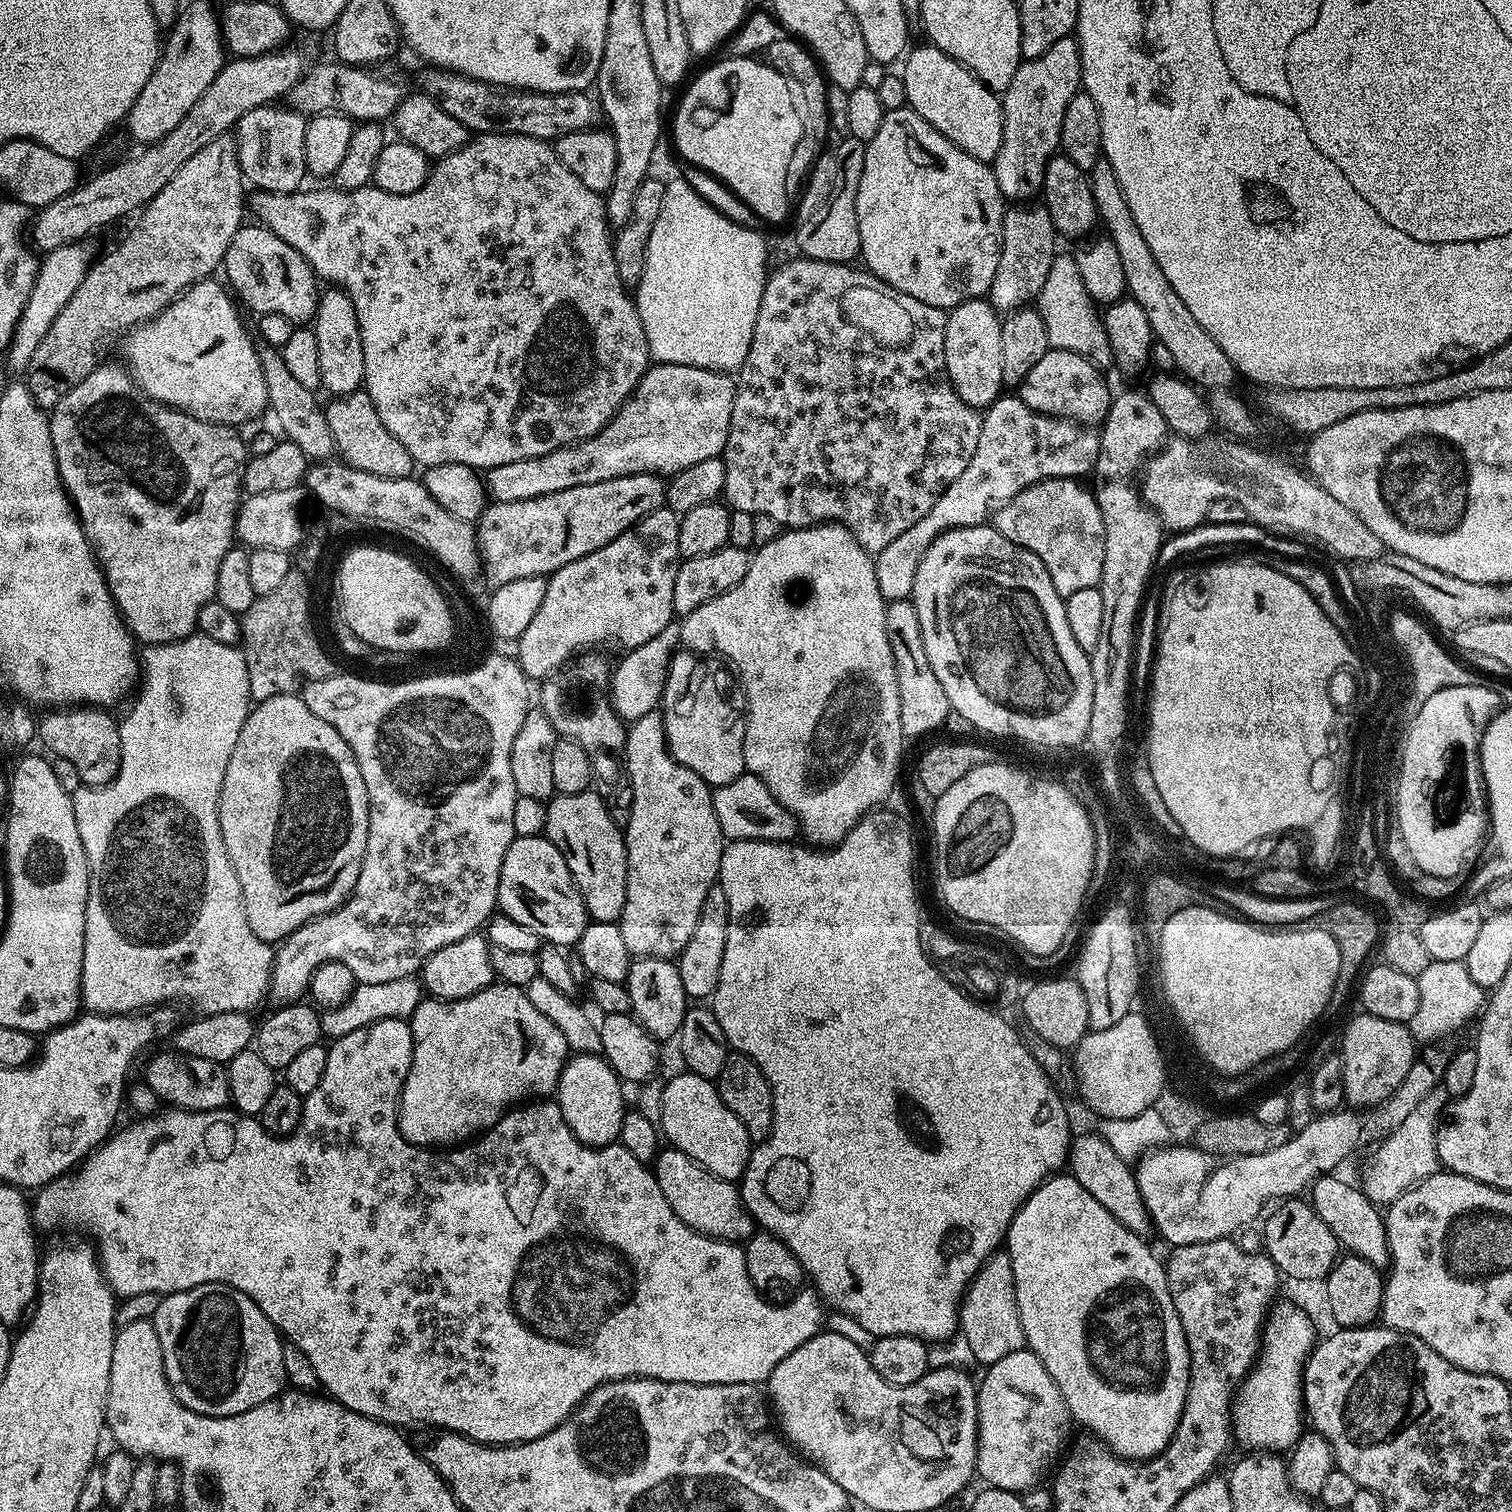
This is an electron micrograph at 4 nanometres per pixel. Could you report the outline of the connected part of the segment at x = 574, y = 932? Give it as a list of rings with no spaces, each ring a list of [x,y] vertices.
[[[543,834],[517,836],[510,842],[510,850],[506,850],[506,858],[502,858],[502,874],[498,882],[498,908],[503,915],[514,918],[514,922],[530,926],[530,930],[534,930],[534,934],[538,934],[541,941],[557,946],[579,944],[586,926],[590,923],[584,896],[570,874],[570,866],[566,866],[566,858],[562,858],[558,846],[550,843],[548,837]]]

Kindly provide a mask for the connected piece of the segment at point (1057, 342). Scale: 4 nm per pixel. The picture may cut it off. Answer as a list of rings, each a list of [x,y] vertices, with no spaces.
[[[1057,254],[1050,266],[1050,275],[1042,290],[1036,295],[1034,307],[1042,322],[1046,322],[1046,338],[1049,348],[1070,350],[1080,354],[1101,370],[1113,367],[1112,347],[1106,338],[1101,313],[1094,305],[1086,286],[1082,286],[1082,274],[1078,274],[1078,262],[1075,255]]]

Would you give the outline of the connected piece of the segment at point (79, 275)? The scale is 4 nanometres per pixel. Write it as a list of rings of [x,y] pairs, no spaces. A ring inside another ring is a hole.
[[[84,242],[67,244],[43,255],[37,267],[34,289],[31,290],[30,298],[15,324],[15,332],[6,350],[6,355],[8,355],[6,362],[12,373],[20,374],[29,371],[28,366],[31,363],[33,365],[38,346],[41,345],[42,340],[49,333],[50,326],[54,324],[54,319],[57,318],[70,298],[74,296],[74,291],[81,286],[82,280],[94,260],[94,255],[92,256],[88,246]]]

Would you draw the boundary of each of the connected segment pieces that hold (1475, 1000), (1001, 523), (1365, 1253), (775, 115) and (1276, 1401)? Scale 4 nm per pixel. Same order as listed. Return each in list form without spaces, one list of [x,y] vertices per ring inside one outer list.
[[[1432,960],[1426,970],[1416,977],[1418,982],[1418,1014],[1410,1021],[1413,1033],[1418,1034],[1424,1042],[1440,1042],[1451,1032],[1464,1028],[1481,1015],[1486,1004],[1486,989],[1478,986],[1474,978],[1470,978],[1470,970],[1466,970],[1464,961],[1438,962]]]
[[[1076,478],[1039,480],[994,512],[998,534],[1034,553],[1042,566],[1046,566],[1056,593],[1065,598],[1078,590],[1099,585],[1106,554],[1102,510],[1095,495],[1080,484],[1083,483]]]
[[[1336,1174],[1316,1177],[1310,1188],[1313,1210],[1318,1218],[1322,1218],[1322,1222],[1326,1222],[1326,1226],[1330,1226],[1341,1249],[1347,1250],[1351,1255],[1366,1258],[1366,1262],[1370,1262],[1375,1268],[1387,1269],[1391,1265],[1392,1255],[1381,1209],[1373,1204],[1371,1198],[1364,1193],[1363,1187],[1356,1185],[1355,1188],[1338,1177]]]
[[[746,56],[723,59],[710,65],[705,72],[691,77],[692,85],[685,90],[684,97],[676,108],[676,121],[672,124],[671,139],[675,151],[681,161],[689,160],[702,171],[717,176],[750,211],[757,212],[762,219],[769,220],[772,224],[780,224],[790,216],[790,190],[786,186],[786,178],[790,160],[798,154],[799,148],[796,147],[800,140],[805,139],[802,121],[794,111],[786,78],[778,74],[778,70],[774,70],[771,64],[760,58]]]
[[[1276,1303],[1271,1305],[1268,1318],[1264,1321],[1262,1339],[1252,1371],[1244,1377],[1239,1388],[1236,1389],[1232,1401],[1232,1430],[1237,1445],[1245,1444],[1245,1449],[1248,1450],[1263,1450],[1284,1454],[1295,1444],[1302,1431],[1300,1419],[1304,1420],[1306,1416],[1304,1406],[1304,1365],[1317,1343],[1316,1328],[1312,1325],[1311,1318],[1298,1305]]]

